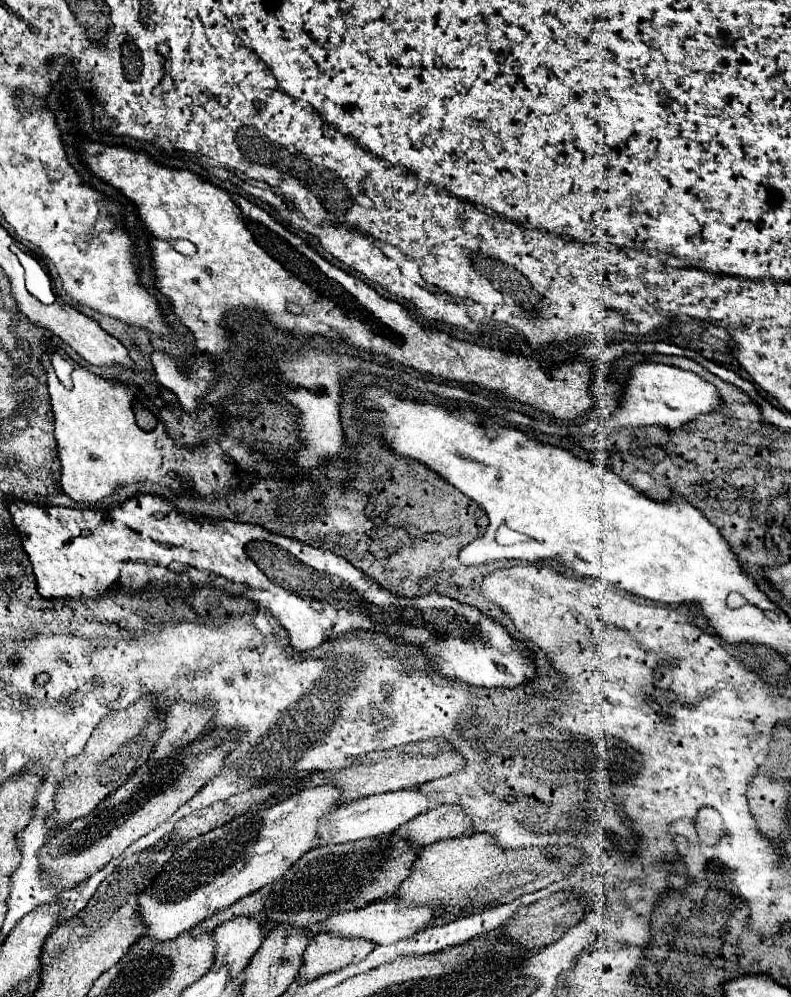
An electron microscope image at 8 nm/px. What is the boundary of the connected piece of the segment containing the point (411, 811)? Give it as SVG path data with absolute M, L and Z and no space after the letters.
M419 787L371 795L365 799L355 799L355 801L343 803L339 809L335 809L333 815L329 815L325 823L321 823L319 835L321 835L323 843L347 843L347 841L357 841L357 839L365 839L365 837L379 837L379 835L393 833L395 829L405 825L409 819L415 819L417 815L429 811L431 807L433 807L433 801L427 799L419 791Z

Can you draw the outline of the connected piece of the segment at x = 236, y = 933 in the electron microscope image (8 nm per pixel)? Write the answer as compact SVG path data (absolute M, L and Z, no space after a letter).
M239 915L215 927L215 965L213 969L229 963L229 975L235 975L255 955L263 943L263 923L253 915Z

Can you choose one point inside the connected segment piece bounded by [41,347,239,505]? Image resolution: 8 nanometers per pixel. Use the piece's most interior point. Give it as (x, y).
(106, 448)

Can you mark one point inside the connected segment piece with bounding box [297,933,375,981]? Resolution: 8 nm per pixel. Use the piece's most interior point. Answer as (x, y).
(326, 952)

